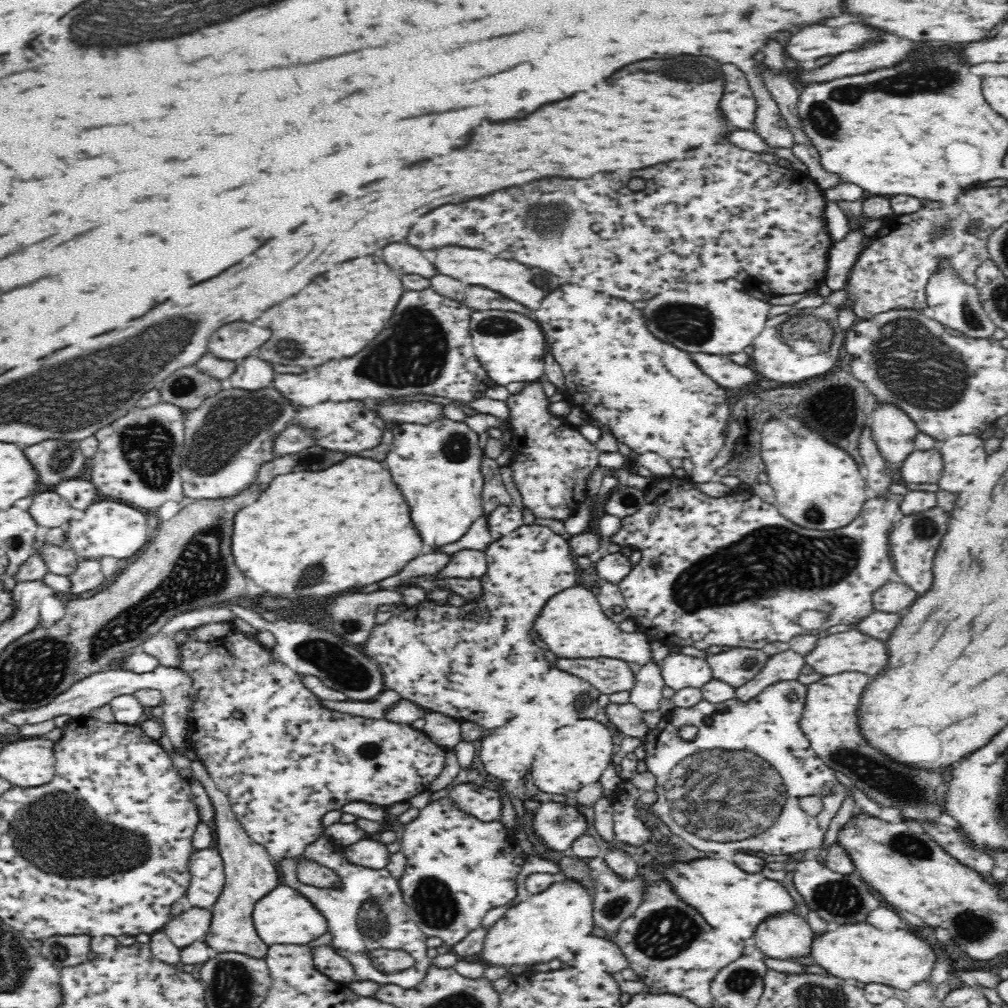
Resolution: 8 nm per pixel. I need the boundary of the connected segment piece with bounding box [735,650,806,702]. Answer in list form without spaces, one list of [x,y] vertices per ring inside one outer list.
[[[786,650],[776,656],[770,656],[766,666],[754,680],[735,689],[735,699],[738,702],[750,702],[754,696],[758,696],[771,684],[796,680],[800,676],[800,670],[804,664],[806,664],[806,659],[793,650]]]

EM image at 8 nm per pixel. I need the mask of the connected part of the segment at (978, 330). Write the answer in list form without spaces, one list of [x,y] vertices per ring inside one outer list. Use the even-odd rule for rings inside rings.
[[[942,264],[942,270],[936,272],[928,286],[926,286],[926,297],[928,297],[927,312],[930,317],[938,322],[942,322],[944,326],[958,330],[960,334],[968,336],[968,338],[990,338],[996,336],[994,332],[998,328],[989,319],[986,311],[981,307],[980,300],[977,299],[977,290],[979,285],[964,284],[961,282],[953,270]]]

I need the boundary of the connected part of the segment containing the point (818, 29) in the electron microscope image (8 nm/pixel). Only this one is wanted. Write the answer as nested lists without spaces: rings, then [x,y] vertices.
[[[812,24],[802,26],[794,36],[790,36],[782,50],[784,56],[806,62],[826,54],[856,48],[856,44],[860,44],[860,40],[868,40],[868,36],[872,36],[872,30],[860,24],[848,24],[844,28],[828,28],[822,24]]]

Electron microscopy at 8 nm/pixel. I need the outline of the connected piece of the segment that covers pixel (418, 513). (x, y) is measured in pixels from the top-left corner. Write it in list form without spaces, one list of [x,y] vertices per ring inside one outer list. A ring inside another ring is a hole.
[[[436,421],[429,426],[402,423],[391,427],[393,443],[384,460],[410,506],[412,524],[420,534],[422,546],[430,553],[458,542],[483,512],[478,434],[464,421]]]

